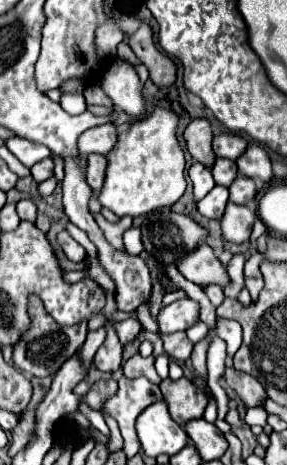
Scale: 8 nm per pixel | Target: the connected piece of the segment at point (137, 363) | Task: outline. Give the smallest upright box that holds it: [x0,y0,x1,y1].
[123,354,161,384]

